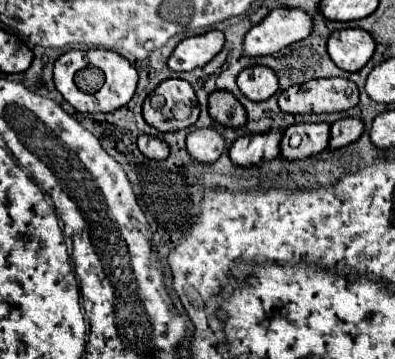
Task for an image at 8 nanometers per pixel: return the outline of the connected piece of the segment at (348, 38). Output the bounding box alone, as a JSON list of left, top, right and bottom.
[329,29,375,71]

